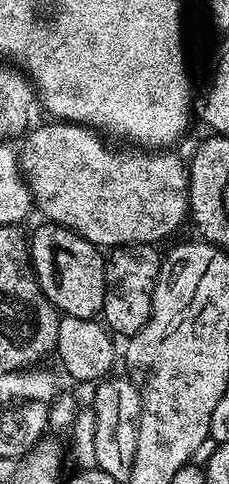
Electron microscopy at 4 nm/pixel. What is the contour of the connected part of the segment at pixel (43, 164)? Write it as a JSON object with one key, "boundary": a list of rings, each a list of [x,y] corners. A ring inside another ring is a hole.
{"boundary":[[[50,120],[46,126],[37,124],[24,135],[19,146],[19,161],[21,172],[25,176],[25,181],[29,184],[30,193],[36,209],[42,210],[46,214],[50,223],[66,226],[68,230],[73,230],[81,238],[86,238],[92,246],[98,248],[116,248],[118,246],[144,246],[146,244],[161,244],[164,238],[169,238],[184,222],[190,217],[189,212],[189,172],[186,163],[180,162],[169,152],[154,152],[149,148],[133,148],[137,150],[116,150],[113,146],[108,146],[104,142],[106,139],[100,133],[94,132],[90,127],[80,125],[76,122],[66,122],[64,120]]]}

